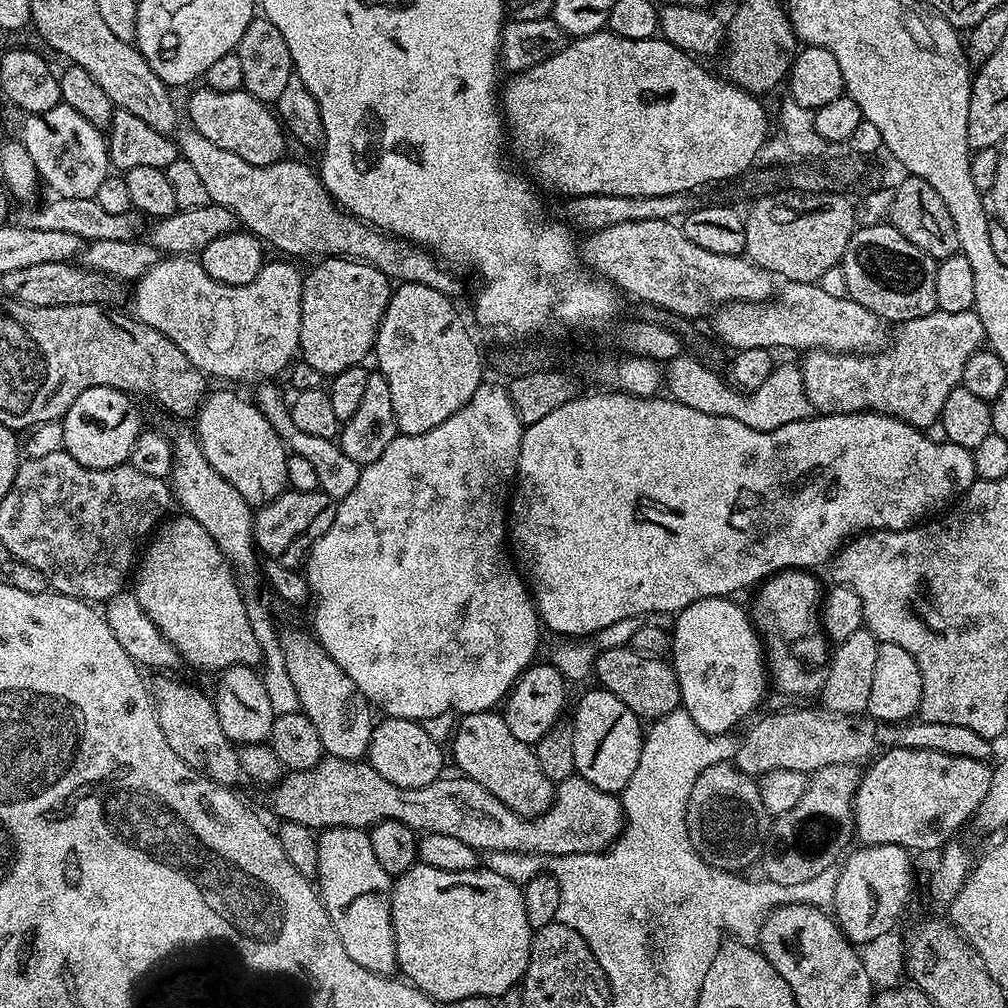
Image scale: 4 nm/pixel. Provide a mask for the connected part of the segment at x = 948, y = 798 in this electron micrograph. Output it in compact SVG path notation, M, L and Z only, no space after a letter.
M889 748L863 769L852 803L854 836L861 845L901 844L903 848L932 852L944 847L964 823L971 821L990 788L992 768L974 758L958 758L934 750Z

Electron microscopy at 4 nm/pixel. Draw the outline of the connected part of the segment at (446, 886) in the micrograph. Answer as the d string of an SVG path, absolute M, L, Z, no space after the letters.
M419 862L392 885L392 925L396 935L396 962L403 979L436 1002L471 996L495 998L523 981L532 953L534 930L526 918L521 885L494 870L477 866L470 870L434 870Z

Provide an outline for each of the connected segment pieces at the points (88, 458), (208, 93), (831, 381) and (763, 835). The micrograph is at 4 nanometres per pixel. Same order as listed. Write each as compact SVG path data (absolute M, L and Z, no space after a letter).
M94 386L90 390L82 390L82 394L74 398L70 410L66 410L62 417L63 451L68 452L70 458L74 458L87 468L113 468L119 464L127 464L130 450L134 448L134 442L142 430L140 412L132 403L133 397L129 393L120 392L117 388Z
M207 86L197 87L196 90L188 100L188 116L192 119L189 120L191 127L202 134L202 138L210 138L214 146L222 146L222 150L230 150L230 154L238 154L238 158L246 158L246 162L254 166L273 164L285 155L286 132L269 105L255 100L243 90L215 92Z
M937 310L922 318L905 320L897 328L894 343L883 352L837 354L812 350L804 361L799 361L806 398L817 413L882 412L921 430L940 418L950 390L961 387L966 362L985 343L982 322L974 310Z
M735 763L711 764L698 774L698 782L694 782L694 790L690 790L686 822L688 840L712 868L736 874L764 855L770 817L766 806L762 806L759 783L738 770Z

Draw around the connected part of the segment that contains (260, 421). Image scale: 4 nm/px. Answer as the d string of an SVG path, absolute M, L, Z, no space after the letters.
M209 391L194 417L194 435L206 454L206 462L253 506L269 504L289 487L286 462L289 451L280 435L270 426L266 414L251 399L236 392Z

